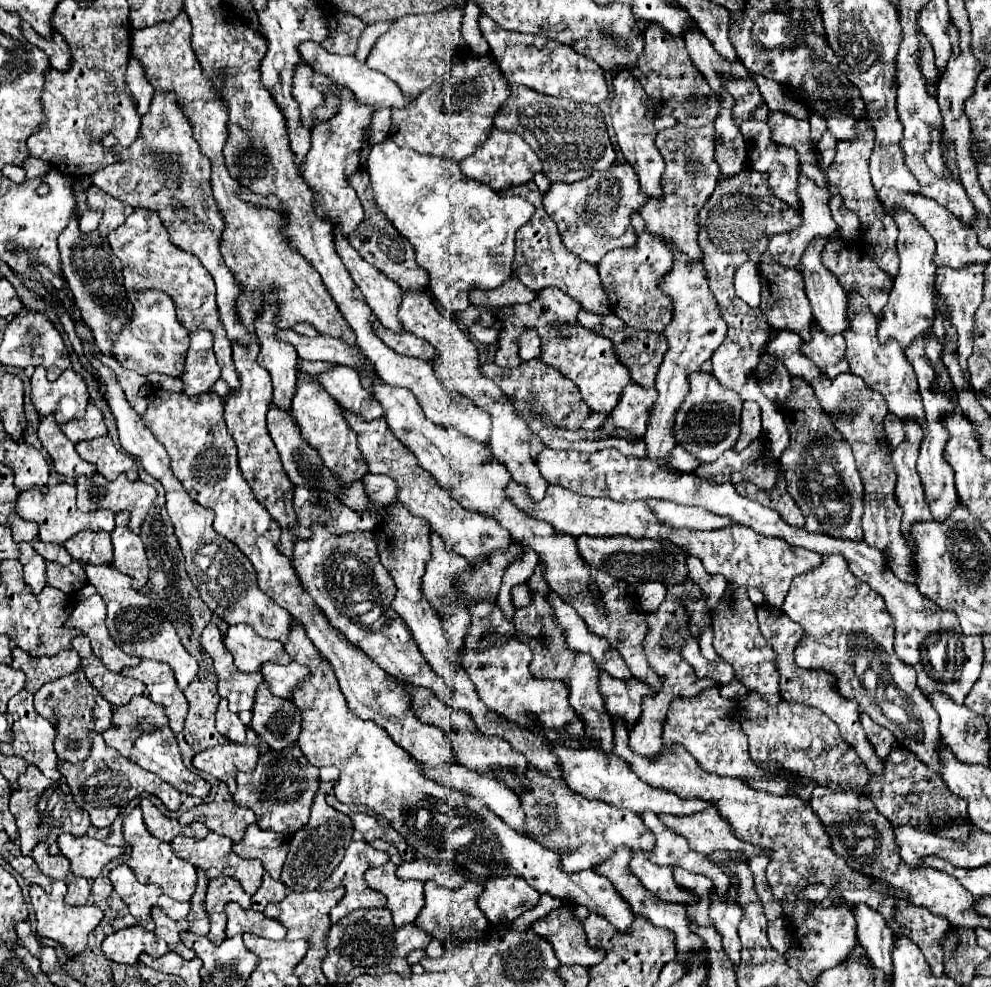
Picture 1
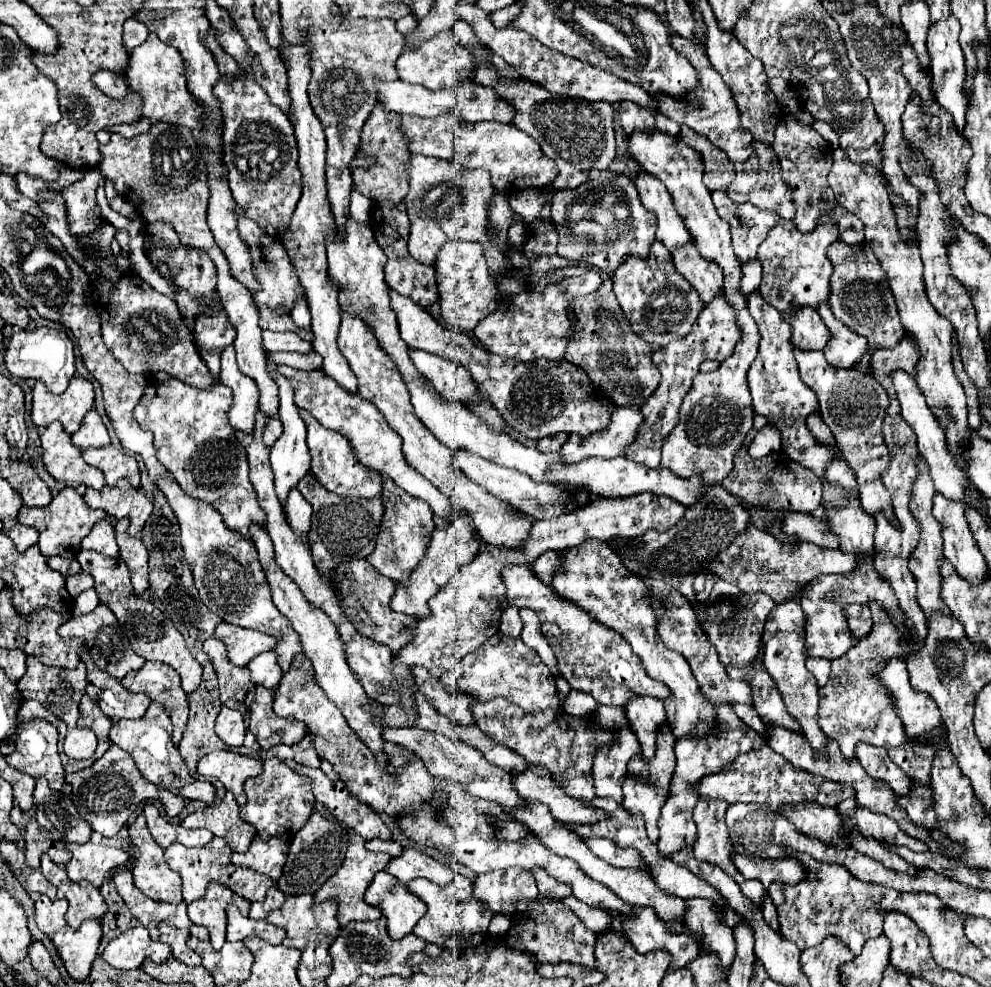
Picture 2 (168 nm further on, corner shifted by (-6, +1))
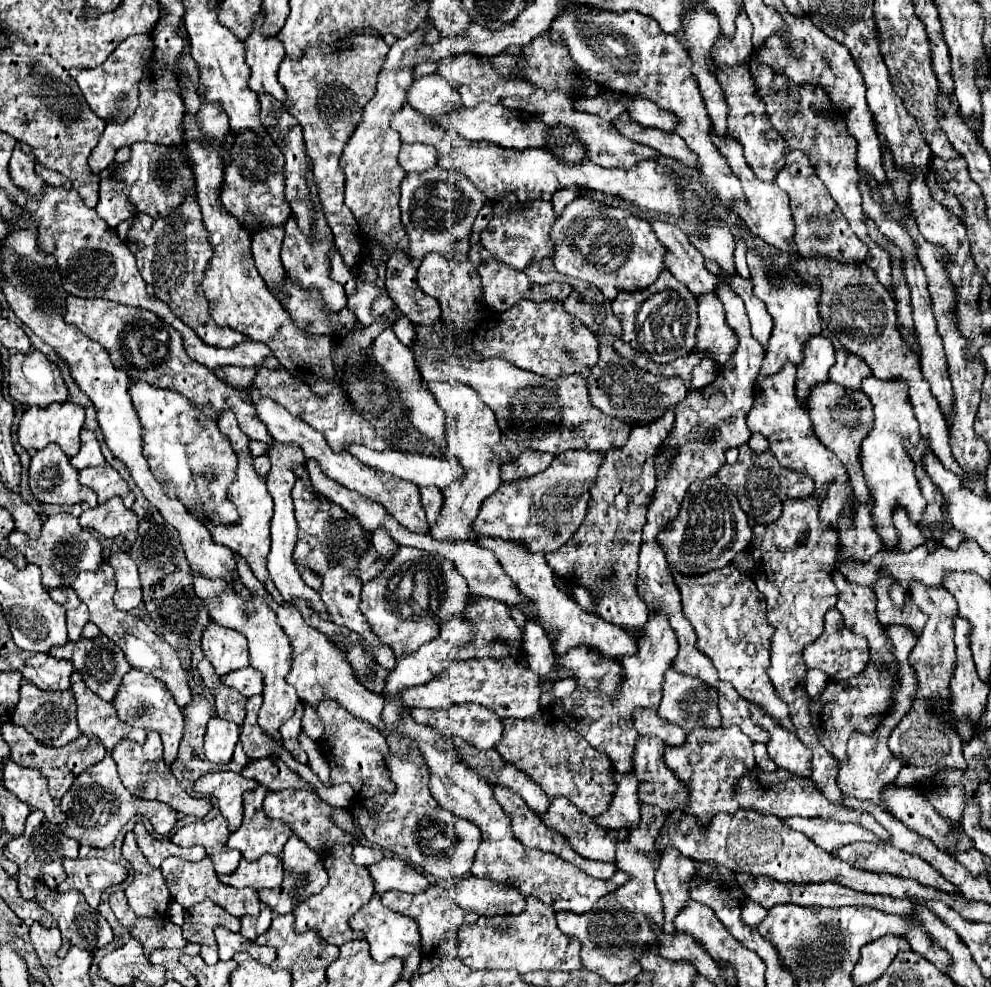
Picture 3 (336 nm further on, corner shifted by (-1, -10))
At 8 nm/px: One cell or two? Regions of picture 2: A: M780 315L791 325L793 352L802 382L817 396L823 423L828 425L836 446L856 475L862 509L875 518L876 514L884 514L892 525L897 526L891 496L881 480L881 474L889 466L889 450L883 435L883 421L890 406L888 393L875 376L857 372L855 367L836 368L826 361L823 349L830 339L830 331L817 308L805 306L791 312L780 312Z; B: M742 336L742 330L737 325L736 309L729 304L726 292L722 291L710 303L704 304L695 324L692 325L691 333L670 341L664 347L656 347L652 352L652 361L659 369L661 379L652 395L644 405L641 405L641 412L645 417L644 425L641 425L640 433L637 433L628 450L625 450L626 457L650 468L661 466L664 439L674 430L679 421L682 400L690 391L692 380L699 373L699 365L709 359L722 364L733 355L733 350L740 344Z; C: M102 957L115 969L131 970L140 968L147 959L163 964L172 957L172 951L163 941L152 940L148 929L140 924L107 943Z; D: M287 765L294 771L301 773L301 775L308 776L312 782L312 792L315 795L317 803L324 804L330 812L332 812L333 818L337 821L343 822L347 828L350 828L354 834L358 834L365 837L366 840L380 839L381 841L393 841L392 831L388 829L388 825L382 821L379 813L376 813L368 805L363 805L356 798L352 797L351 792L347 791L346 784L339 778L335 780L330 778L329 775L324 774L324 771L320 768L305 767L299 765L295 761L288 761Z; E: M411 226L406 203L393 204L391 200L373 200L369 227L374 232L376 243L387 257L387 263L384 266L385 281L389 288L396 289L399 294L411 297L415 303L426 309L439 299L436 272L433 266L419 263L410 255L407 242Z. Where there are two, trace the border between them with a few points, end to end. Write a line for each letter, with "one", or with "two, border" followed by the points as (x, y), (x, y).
A: two, border (795, 348), (809, 350), (822, 351)
B: one
C: one
D: one
E: one

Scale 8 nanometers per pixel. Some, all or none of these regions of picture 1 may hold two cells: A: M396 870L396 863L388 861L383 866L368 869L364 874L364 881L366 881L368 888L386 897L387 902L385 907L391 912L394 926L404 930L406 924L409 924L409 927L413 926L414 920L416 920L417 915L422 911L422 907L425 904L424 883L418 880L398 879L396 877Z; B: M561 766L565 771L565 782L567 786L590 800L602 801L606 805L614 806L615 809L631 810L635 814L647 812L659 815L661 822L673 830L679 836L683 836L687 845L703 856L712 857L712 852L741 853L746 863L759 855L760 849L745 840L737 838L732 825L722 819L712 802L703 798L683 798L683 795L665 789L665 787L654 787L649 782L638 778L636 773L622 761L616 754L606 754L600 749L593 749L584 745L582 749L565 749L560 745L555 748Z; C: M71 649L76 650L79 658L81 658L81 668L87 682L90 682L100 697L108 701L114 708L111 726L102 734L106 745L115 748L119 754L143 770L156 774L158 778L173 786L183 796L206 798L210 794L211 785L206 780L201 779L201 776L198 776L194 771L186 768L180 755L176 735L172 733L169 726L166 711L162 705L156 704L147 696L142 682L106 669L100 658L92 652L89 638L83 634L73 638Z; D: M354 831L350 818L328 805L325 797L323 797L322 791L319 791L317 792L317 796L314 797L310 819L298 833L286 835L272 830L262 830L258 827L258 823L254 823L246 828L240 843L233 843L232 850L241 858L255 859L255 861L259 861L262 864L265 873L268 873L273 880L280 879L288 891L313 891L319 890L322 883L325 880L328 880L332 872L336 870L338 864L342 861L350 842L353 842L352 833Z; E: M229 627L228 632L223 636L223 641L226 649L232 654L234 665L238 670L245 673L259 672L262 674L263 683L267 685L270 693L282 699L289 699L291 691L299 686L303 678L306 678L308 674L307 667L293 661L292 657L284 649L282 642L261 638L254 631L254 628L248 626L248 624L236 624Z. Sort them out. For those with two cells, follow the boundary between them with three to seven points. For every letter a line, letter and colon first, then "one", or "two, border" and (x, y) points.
A: one
B: two, border (712, 807), (709, 806), (693, 813), (664, 813), (659, 815)
C: two, border (145, 694), (141, 693), (127, 703), (114, 708)
D: two, border (291, 835), (286, 857), (279, 875), (280, 878)
E: two, border (292, 661), (287, 663), (265, 661), (258, 668), (259, 671)

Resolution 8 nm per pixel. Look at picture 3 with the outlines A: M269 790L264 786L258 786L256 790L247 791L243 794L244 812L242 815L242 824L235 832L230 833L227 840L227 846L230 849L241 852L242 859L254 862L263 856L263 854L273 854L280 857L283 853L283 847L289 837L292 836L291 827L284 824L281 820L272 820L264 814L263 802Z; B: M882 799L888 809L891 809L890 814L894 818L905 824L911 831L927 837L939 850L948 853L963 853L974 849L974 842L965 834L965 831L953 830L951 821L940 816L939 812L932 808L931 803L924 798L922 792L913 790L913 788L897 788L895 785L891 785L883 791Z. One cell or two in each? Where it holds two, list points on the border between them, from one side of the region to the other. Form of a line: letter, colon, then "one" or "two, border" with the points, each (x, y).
A: one
B: one

